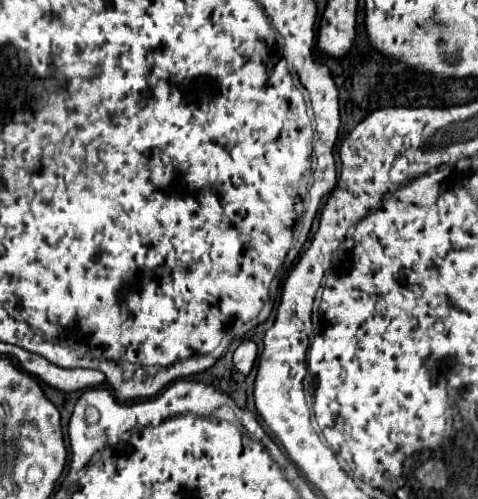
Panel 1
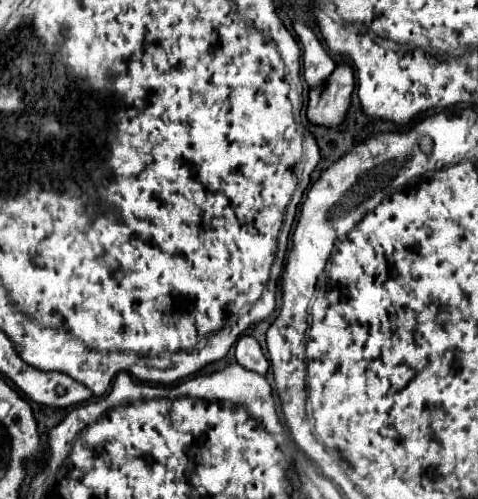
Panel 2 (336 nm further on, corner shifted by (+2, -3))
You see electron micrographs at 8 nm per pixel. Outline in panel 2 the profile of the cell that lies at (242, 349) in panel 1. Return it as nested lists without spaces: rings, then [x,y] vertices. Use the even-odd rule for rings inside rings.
[[[251,335],[239,337],[237,347],[235,347],[235,355],[237,355],[239,365],[243,365],[249,371],[255,371],[259,375],[265,375],[267,369],[269,369],[269,361],[265,359],[265,355],[261,351],[261,345]]]

